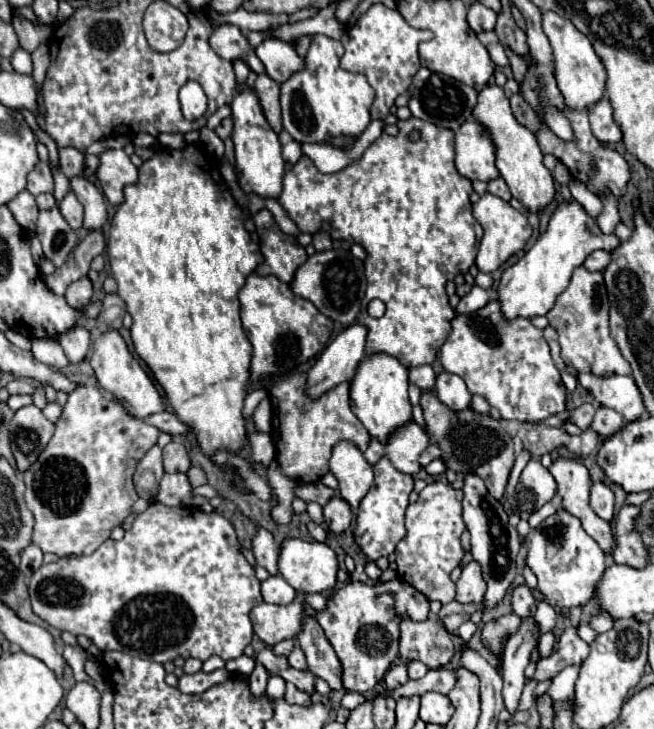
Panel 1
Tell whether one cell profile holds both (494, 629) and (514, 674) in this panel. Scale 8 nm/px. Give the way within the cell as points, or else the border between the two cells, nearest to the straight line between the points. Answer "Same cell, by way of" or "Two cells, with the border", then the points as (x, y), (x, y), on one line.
Two cells, with the border (501, 660), (503, 650), (505, 649), (505, 642), (507, 642), (507, 638), (517, 633), (517, 630), (519, 630), (520, 625), (522, 624), (522, 619)

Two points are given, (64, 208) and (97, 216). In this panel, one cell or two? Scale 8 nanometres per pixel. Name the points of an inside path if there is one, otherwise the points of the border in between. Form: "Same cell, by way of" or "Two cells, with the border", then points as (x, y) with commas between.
Two cells, with the border (70, 189), (75, 193), (77, 200), (79, 200), (84, 208), (82, 230)

